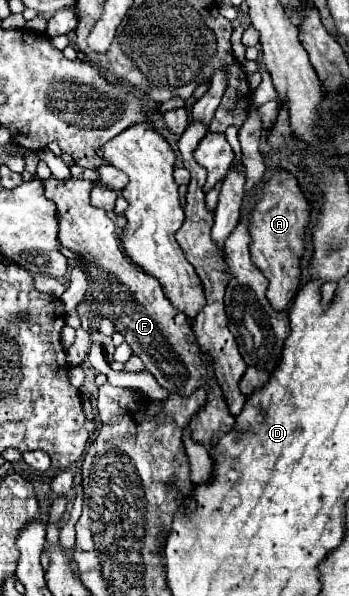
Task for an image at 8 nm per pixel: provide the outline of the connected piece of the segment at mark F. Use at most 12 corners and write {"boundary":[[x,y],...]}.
{"boundary":[[47,179],[59,243],[89,299],[163,389],[207,387],[189,423],[205,447],[233,429],[187,315],[129,259],[91,181]]}

